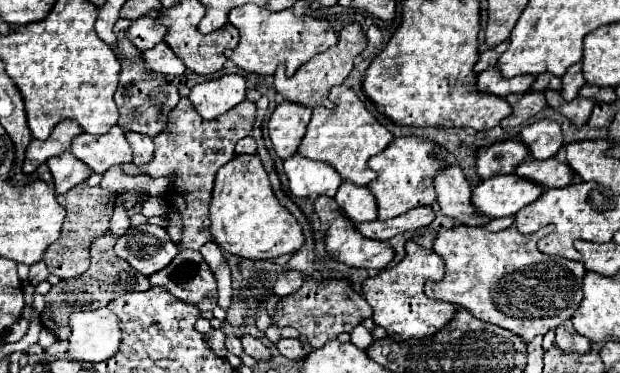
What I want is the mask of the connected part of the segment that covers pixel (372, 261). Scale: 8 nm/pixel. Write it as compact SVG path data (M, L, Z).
M318 197L314 201L314 209L316 209L320 221L328 225L328 229L326 229L326 251L330 255L340 255L342 259L338 259L338 261L352 265L352 267L364 267L364 269L376 269L376 271L386 269L386 265L392 261L394 249L386 241L370 241L364 235L360 235L356 225L340 211L340 207L336 205L334 199Z

